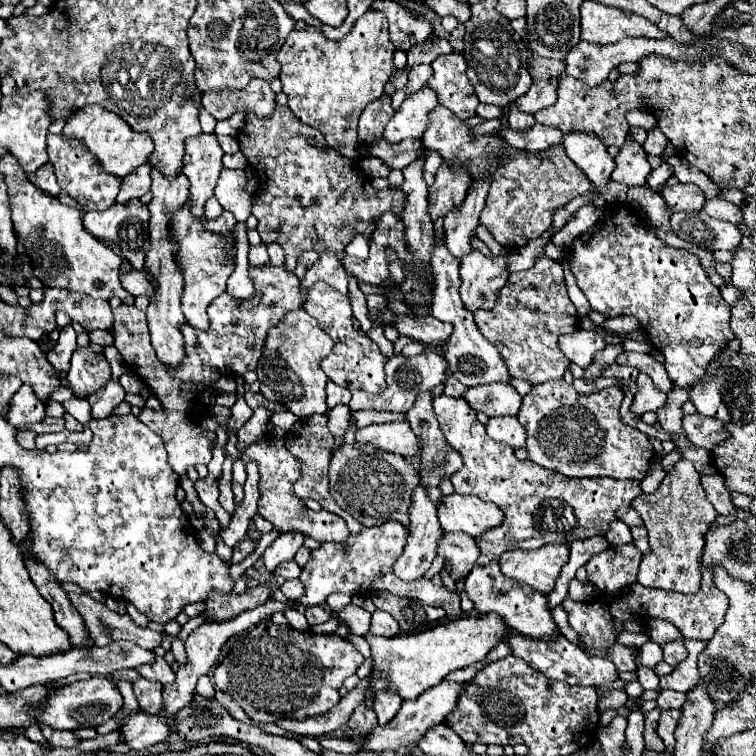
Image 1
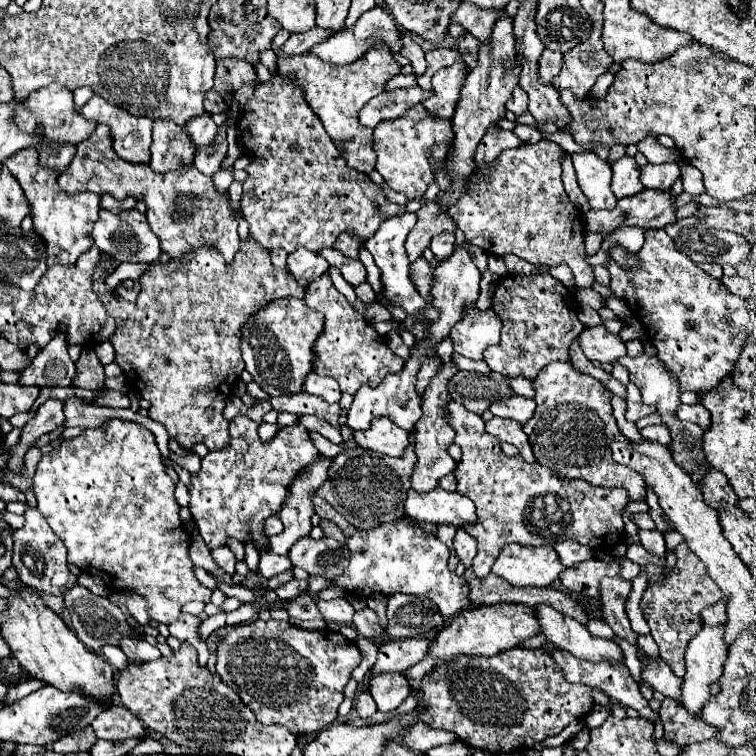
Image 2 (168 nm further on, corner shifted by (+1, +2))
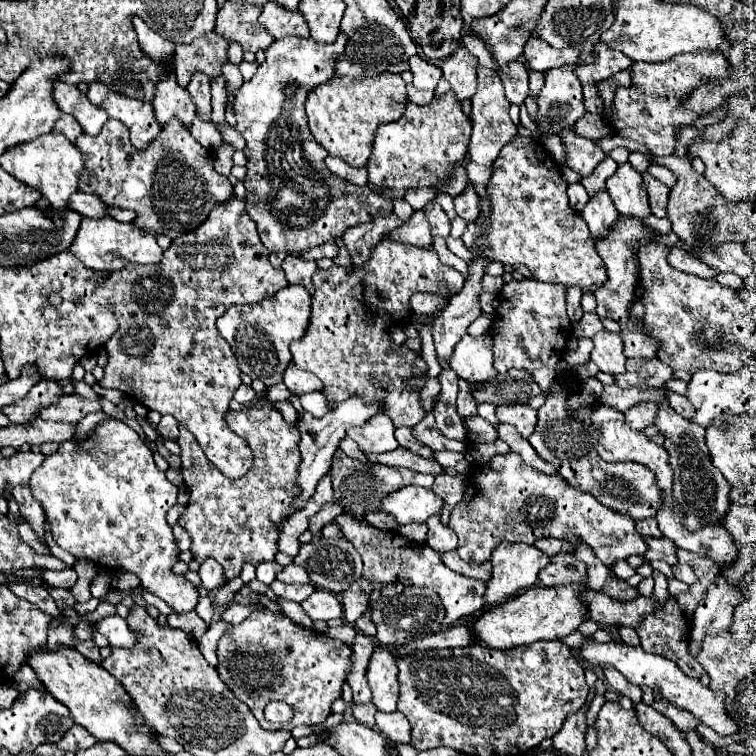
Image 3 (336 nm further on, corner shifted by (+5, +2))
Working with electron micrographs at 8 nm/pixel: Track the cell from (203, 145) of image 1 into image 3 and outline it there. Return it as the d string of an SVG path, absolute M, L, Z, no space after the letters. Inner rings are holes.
M201 73L191 77L191 83L187 85L187 91L191 95L191 101L195 103L197 117L203 121L211 121L211 85L209 79Z

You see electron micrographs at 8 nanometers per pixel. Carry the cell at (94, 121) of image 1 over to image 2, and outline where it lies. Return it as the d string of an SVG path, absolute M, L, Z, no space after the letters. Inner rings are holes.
M93 95L81 109L83 117L95 123L105 123L113 133L113 147L119 157L129 163L147 163L151 147L153 121L149 117L135 117L125 109L107 103L103 97Z

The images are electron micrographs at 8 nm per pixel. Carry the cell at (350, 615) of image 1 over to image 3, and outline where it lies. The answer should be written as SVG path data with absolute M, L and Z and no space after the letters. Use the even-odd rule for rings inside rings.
M317 589L307 601L301 603L301 607L305 609L305 613L311 619L341 619L343 617L343 605L337 599L335 593L327 593L325 589Z

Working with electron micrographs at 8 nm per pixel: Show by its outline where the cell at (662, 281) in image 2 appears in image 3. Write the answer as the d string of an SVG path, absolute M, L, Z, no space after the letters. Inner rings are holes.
M661 241L647 243L639 252L641 272L635 286L635 301L643 303L645 329L659 343L657 359L665 361L681 381L689 381L701 369L735 373L743 365L743 339L755 331L751 309L733 289L719 285L715 279L699 279L671 269L667 265L669 247Z

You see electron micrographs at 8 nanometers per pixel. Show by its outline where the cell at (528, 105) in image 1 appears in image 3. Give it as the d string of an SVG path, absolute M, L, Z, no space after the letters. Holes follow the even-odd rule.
M529 37L529 41L525 43L525 57L531 65L533 71L547 71L553 67L567 67L567 65L575 65L577 63L577 49L555 49L549 43L545 43L543 39L537 37Z

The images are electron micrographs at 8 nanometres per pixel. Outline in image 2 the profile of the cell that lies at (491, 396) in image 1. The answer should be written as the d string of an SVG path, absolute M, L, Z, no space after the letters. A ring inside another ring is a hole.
M513 395L509 399L503 399L503 401L497 401L495 405L489 407L489 411L497 417L505 417L505 419L513 419L517 423L527 423L533 413L535 413L535 401L533 399L527 399L527 397L521 397L521 395Z

